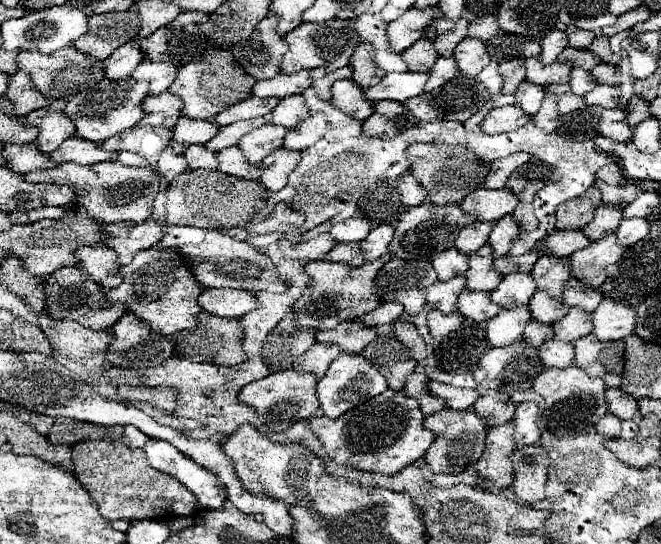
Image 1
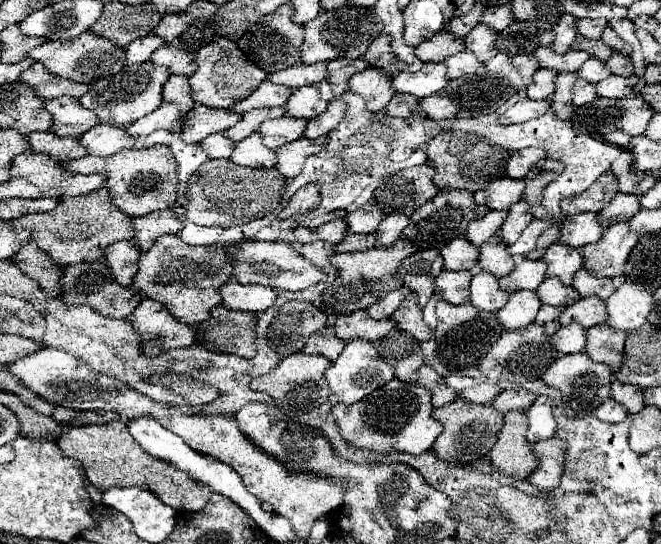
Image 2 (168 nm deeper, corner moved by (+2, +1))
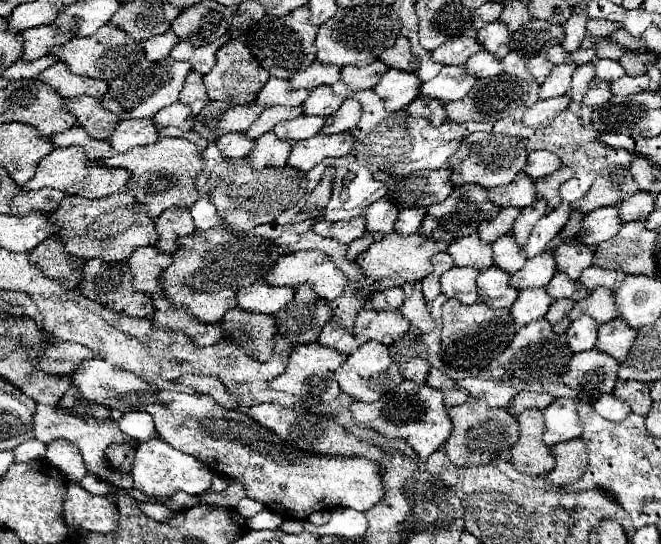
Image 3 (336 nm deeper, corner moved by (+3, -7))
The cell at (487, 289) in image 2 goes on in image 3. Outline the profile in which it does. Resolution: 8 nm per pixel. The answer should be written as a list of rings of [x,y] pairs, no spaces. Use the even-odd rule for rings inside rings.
[[[496,267],[484,269],[484,273],[478,275],[478,301],[492,307],[492,309],[510,309],[510,305],[516,301],[518,291],[508,285],[508,273]]]

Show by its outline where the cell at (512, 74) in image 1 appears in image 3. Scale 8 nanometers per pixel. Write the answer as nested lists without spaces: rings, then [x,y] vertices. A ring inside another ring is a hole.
[[[540,53],[540,55],[536,55],[534,59],[528,61],[526,69],[530,71],[530,75],[532,75],[538,83],[542,83],[542,81],[544,81],[544,75],[548,75],[548,73],[552,71],[552,65],[550,65],[550,61],[544,57],[544,53]]]

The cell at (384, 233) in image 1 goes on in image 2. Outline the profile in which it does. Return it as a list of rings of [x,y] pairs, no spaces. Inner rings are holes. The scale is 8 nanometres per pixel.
[[[391,213],[385,217],[385,221],[377,229],[377,245],[379,247],[389,247],[393,245],[403,229],[409,225],[409,215],[407,213]]]

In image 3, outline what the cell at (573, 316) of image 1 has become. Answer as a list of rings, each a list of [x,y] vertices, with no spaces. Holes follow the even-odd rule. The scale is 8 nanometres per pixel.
[[[594,289],[584,301],[578,301],[578,303],[572,307],[572,311],[568,313],[568,319],[574,321],[574,319],[578,319],[580,315],[592,317],[598,325],[616,319],[618,313],[616,313],[616,307],[614,307],[612,293],[608,293],[608,289]]]

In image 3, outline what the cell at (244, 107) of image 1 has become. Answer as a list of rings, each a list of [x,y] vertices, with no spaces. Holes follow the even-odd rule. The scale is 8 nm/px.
[[[270,77],[254,103],[264,105],[264,107],[272,107],[272,105],[294,107],[294,105],[302,105],[304,99],[308,97],[308,93],[310,93],[308,89],[298,89],[296,91],[296,89],[290,89],[288,81]]]

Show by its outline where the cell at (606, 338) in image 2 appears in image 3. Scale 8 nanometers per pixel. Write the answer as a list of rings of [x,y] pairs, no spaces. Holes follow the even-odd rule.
[[[614,319],[598,327],[598,343],[596,349],[612,355],[618,363],[626,361],[626,355],[634,343],[636,331],[624,325],[624,319]]]

